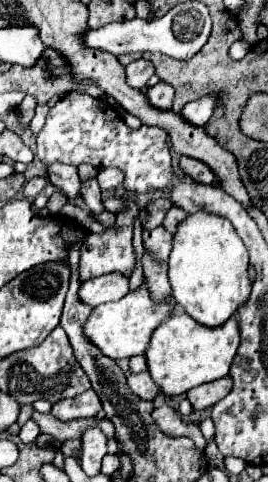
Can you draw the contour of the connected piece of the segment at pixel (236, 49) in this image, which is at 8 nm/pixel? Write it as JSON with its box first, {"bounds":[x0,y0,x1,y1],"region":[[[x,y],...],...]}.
{"bounds":[229,39,251,59],"region":[[[239,39],[239,41],[235,41],[235,43],[231,45],[229,57],[231,57],[231,59],[243,59],[243,57],[249,53],[249,49],[251,49],[251,43],[245,41],[245,39]]]}

